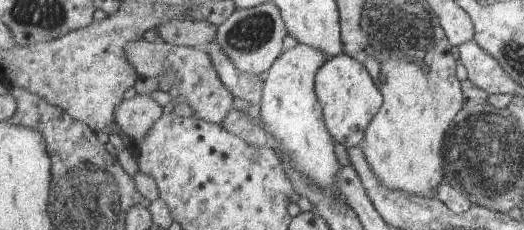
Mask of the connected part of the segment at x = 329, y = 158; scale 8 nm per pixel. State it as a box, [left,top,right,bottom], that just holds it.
[259,43,351,207]

